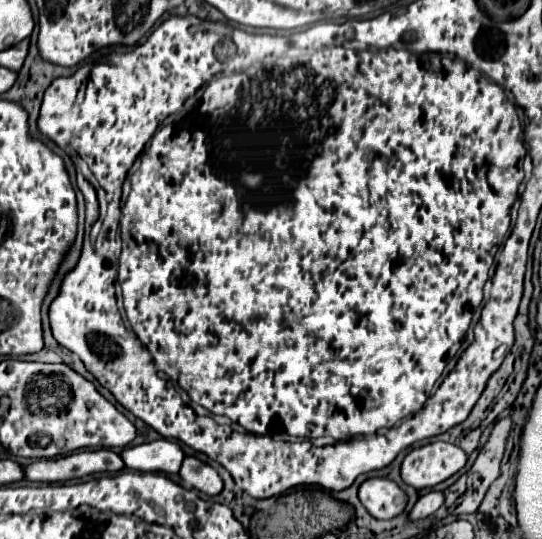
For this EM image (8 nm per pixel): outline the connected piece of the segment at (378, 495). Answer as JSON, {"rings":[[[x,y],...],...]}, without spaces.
{"rings":[[[386,477],[366,479],[358,489],[358,497],[366,511],[376,519],[398,517],[408,503],[406,493]]]}

